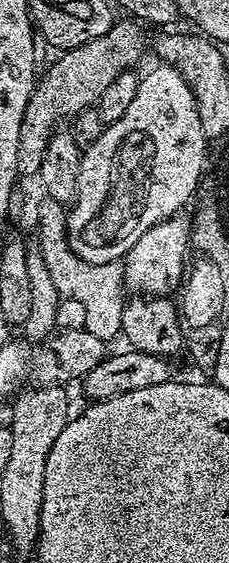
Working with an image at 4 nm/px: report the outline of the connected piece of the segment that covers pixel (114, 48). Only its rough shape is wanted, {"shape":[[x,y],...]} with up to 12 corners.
{"shape":[[119,18],[41,72],[20,125],[18,170],[37,176],[50,138],[148,51]]}

